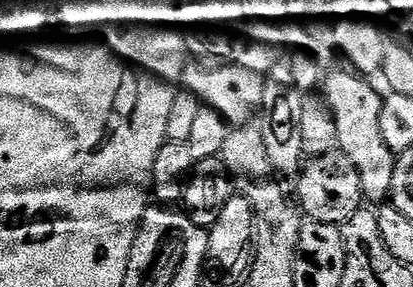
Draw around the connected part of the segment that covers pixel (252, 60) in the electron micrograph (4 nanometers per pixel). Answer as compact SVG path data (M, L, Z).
M255 22L250 26L252 28L249 28L249 36L259 44L253 45L243 57L240 55L234 62L212 67L215 68L212 72L206 72L203 69L206 67L199 62L188 63L183 69L182 87L197 94L200 102L206 107L217 110L217 114L221 114L221 118L231 126L247 126L256 119L261 98L265 94L265 82L277 63L274 50L267 44L280 43L280 29L271 22Z

